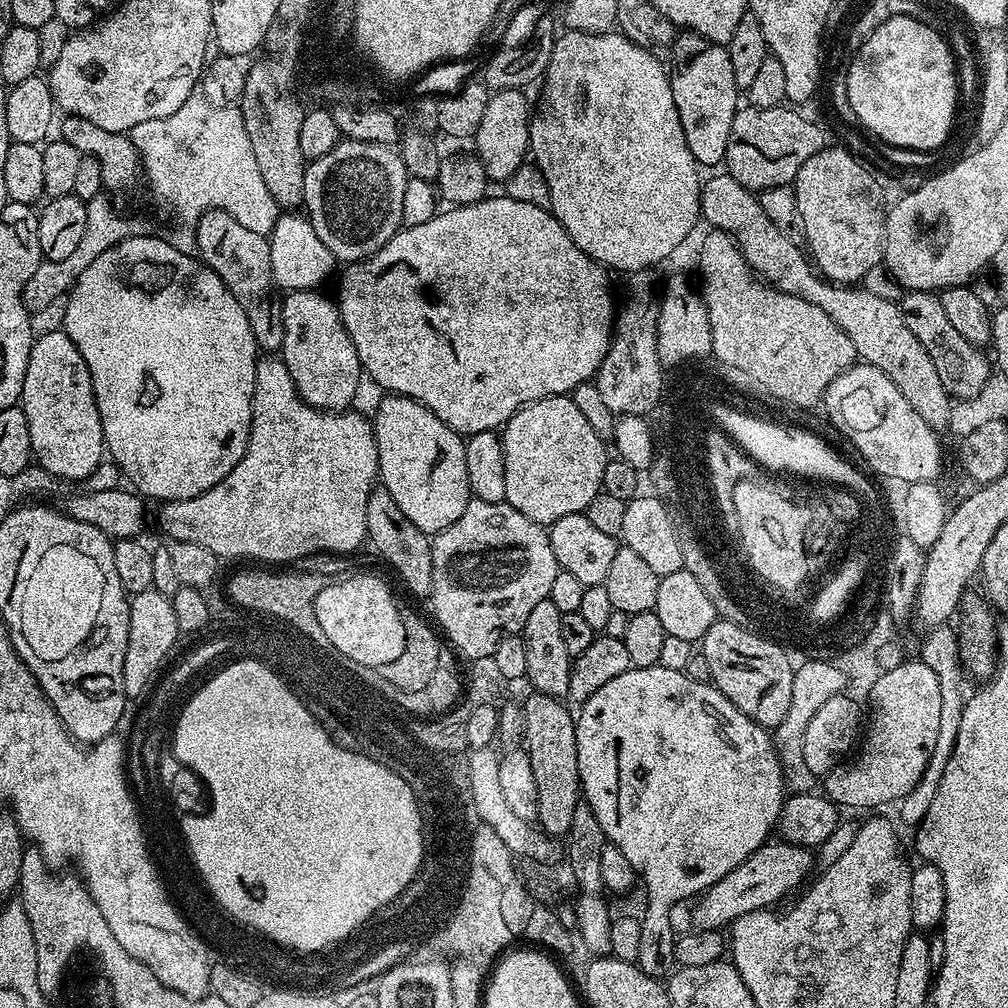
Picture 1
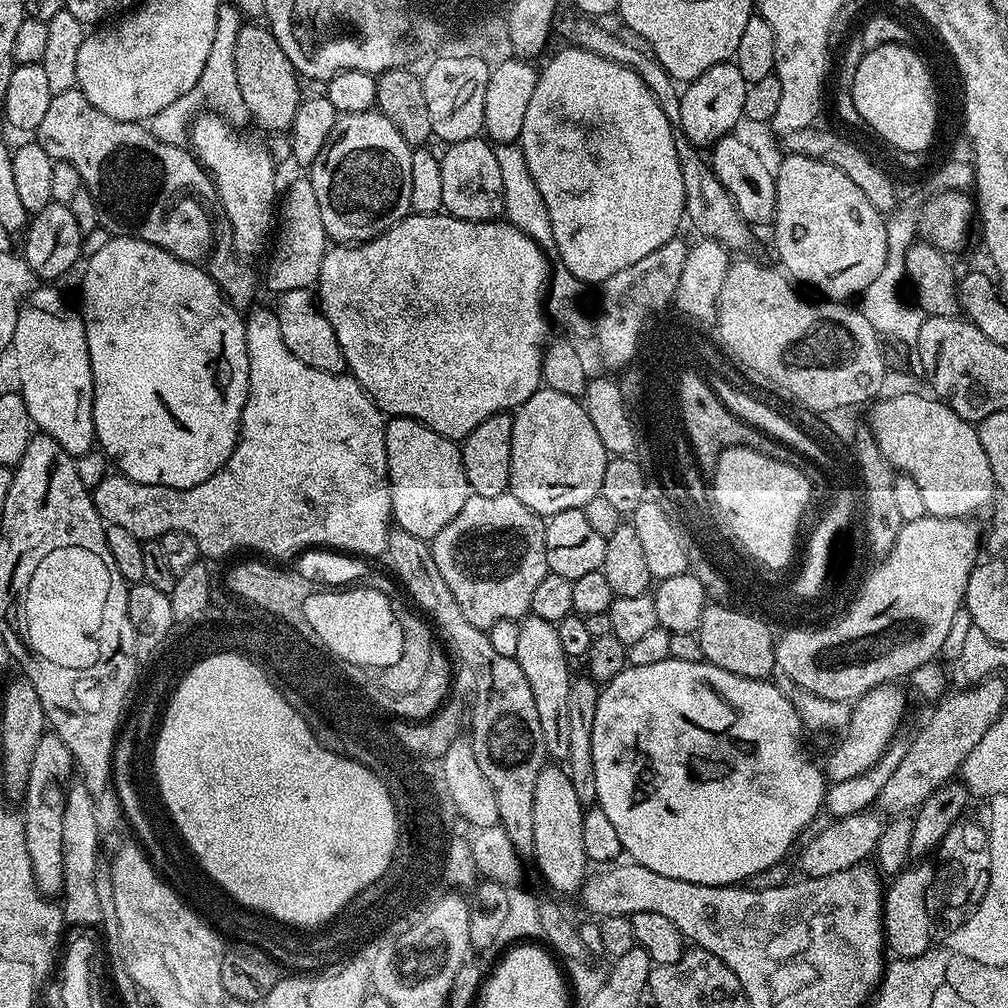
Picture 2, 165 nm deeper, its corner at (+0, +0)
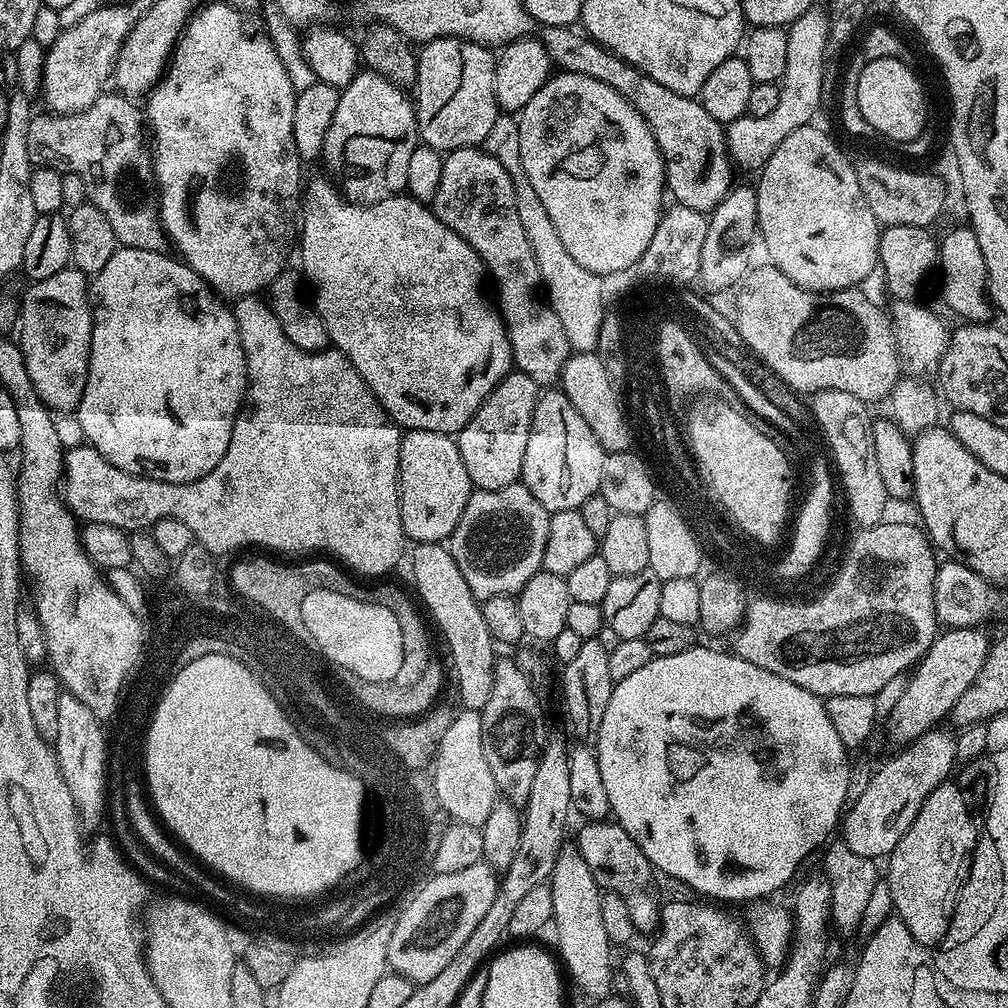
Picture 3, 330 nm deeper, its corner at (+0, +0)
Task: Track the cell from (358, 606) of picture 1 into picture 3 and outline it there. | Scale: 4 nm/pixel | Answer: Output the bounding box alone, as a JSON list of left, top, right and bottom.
[301,589,402,684]

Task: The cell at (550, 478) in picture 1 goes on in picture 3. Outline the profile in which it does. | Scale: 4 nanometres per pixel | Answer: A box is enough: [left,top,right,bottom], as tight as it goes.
[520,390,604,514]

